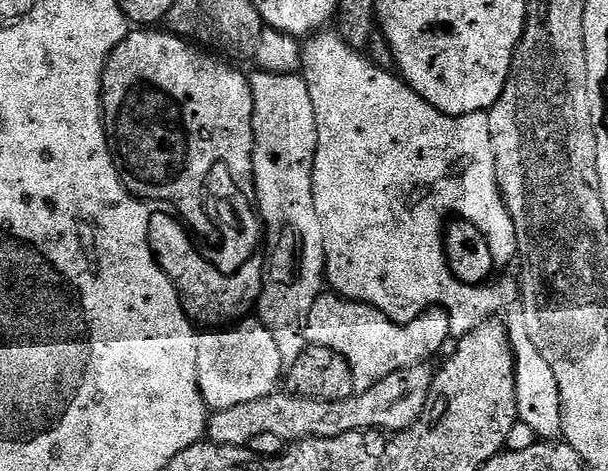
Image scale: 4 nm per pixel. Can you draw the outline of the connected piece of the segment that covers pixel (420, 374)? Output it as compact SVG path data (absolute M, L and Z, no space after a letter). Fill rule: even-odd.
M430 364L409 366L400 372L392 372L384 380L380 380L372 388L356 392L348 400L339 402L321 402L311 398L296 398L286 392L275 392L256 400L252 404L236 404L236 408L217 411L208 422L209 441L233 446L248 446L254 436L260 433L280 436L286 444L301 442L304 438L331 438L347 434L353 430L380 430L383 432L397 432L407 430L413 422L418 421L426 413L434 384L435 367Z

